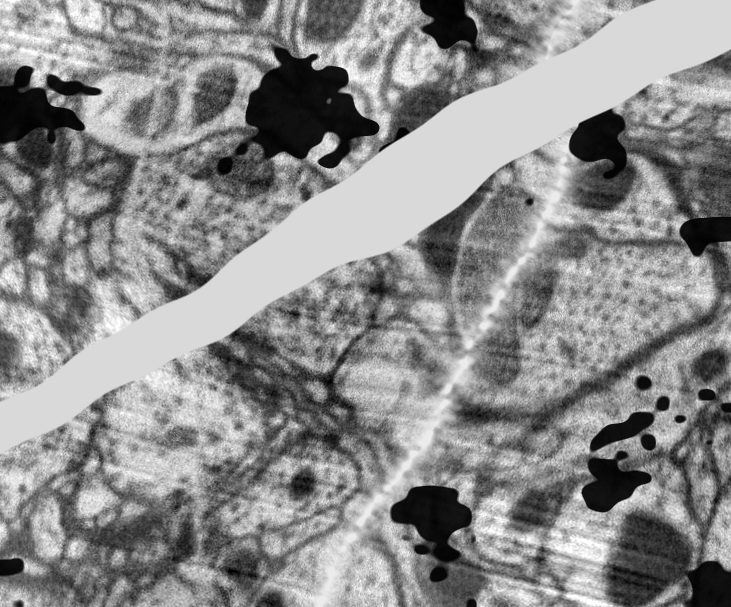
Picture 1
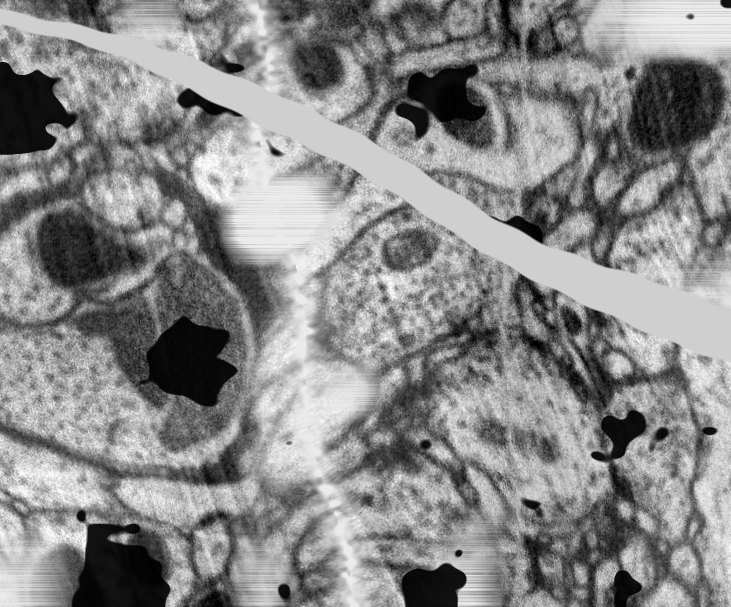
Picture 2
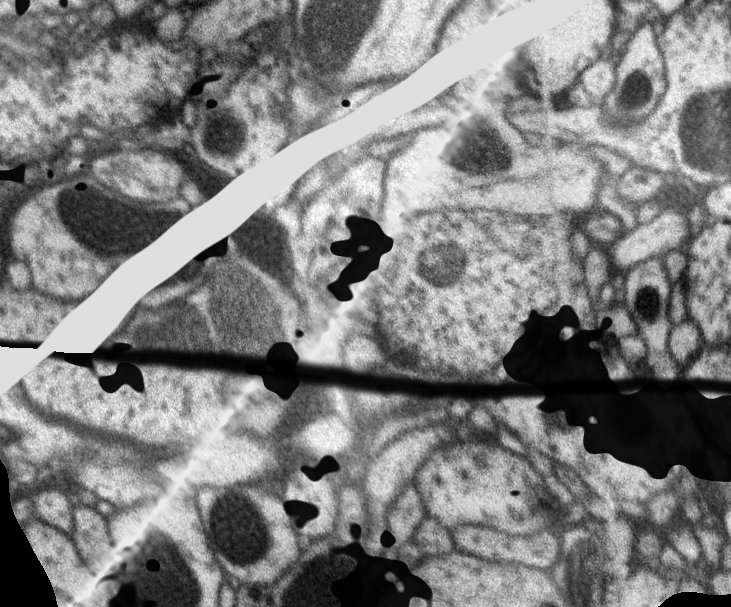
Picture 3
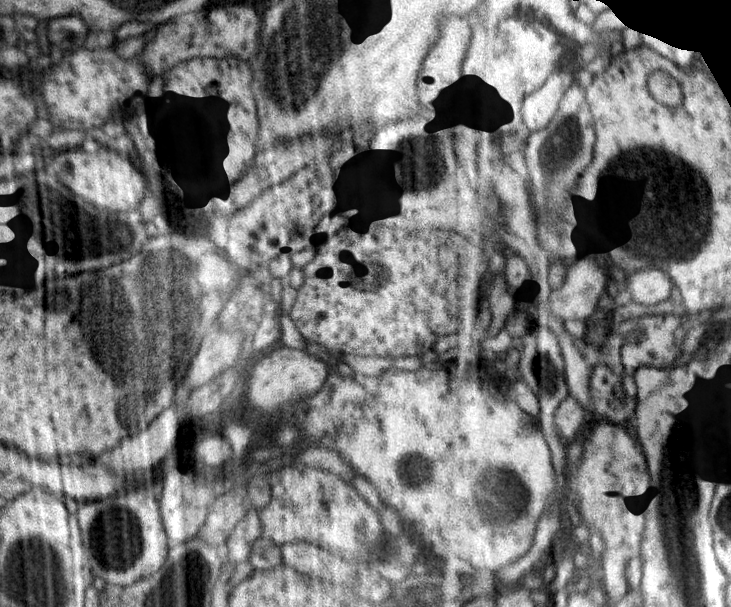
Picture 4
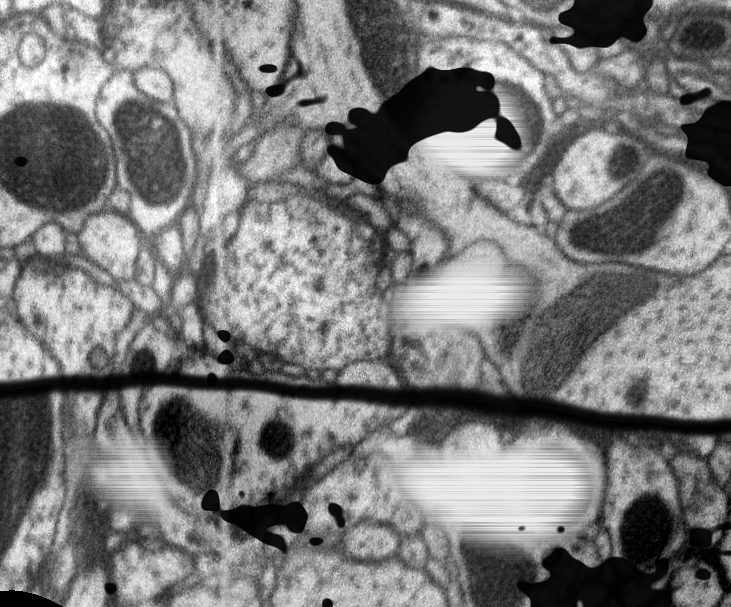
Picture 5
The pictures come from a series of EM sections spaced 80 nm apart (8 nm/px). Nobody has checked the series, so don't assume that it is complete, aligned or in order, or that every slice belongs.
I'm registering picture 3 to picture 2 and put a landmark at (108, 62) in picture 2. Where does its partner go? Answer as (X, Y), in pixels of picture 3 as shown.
(98, 67)

